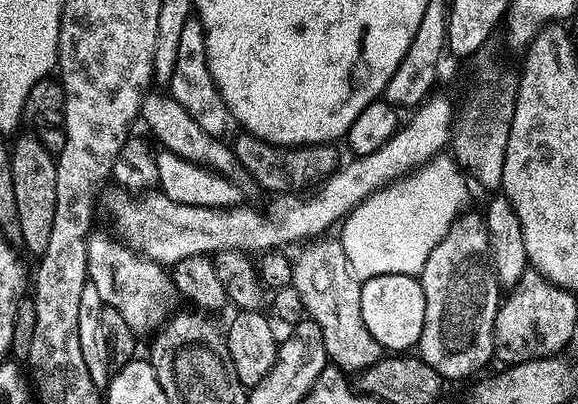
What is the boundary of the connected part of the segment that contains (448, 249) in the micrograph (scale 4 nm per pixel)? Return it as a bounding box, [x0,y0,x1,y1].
[418,212,502,379]

